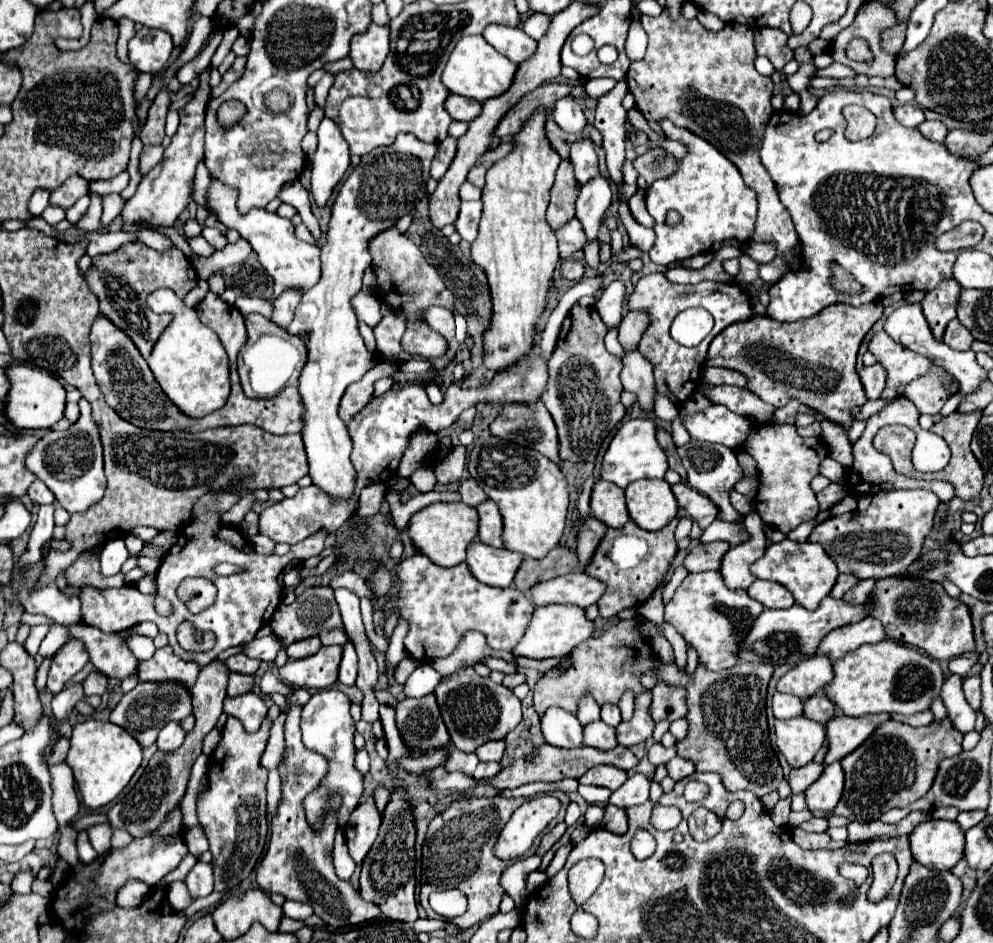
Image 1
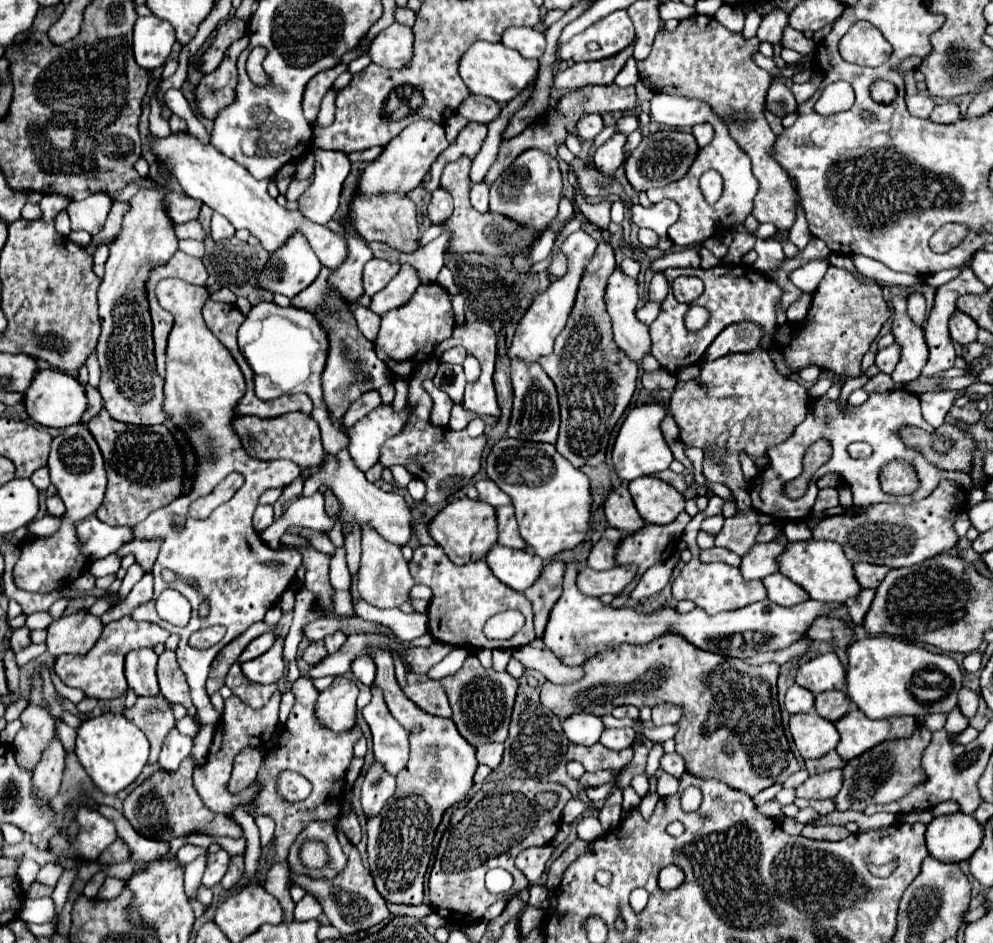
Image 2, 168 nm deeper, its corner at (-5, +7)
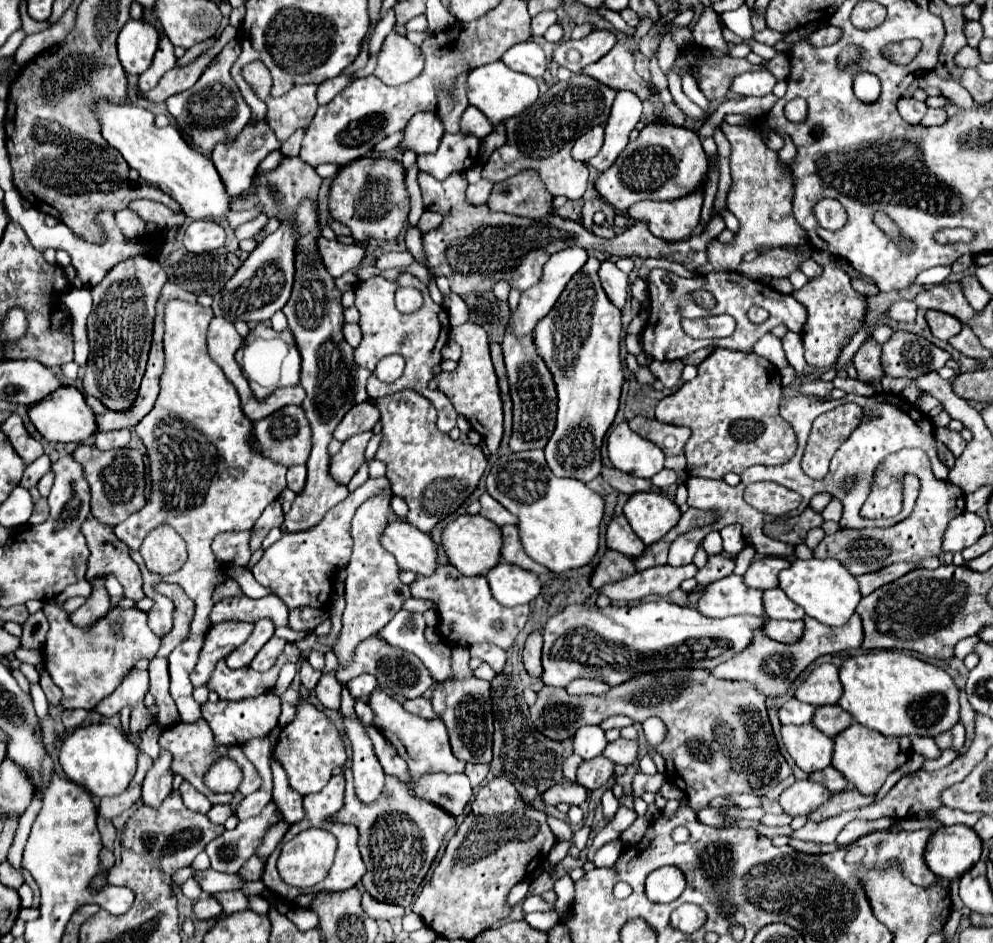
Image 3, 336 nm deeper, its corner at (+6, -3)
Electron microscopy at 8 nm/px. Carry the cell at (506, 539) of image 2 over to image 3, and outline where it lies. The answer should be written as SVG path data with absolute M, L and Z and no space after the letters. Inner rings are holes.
M505 525L501 529L503 529L503 561L513 563L513 565L517 565L521 569L527 569L527 571L533 571L533 573L549 573L547 567L535 563L523 551L523 545L521 545L521 539L519 539L519 531L517 531L515 525Z

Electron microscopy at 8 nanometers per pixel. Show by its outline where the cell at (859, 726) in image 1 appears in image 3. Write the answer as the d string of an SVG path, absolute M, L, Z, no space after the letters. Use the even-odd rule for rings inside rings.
M857 721L851 723L839 737L835 737L835 751L833 751L833 765L837 771L847 775L847 779L861 791L863 795L875 795L879 787L885 783L887 775L899 769L909 757L909 751L901 749L897 737L885 737L873 729L859 725Z

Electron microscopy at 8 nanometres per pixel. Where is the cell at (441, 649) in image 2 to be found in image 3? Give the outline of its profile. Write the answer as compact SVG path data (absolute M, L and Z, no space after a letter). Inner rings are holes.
M379 637L365 639L357 645L353 663L345 669L343 667L337 669L337 681L341 685L345 685L363 673L377 675L381 689L385 689L385 693L391 697L415 699L415 697L421 697L425 691L431 689L431 675L429 675L427 667L423 667L423 663L419 659L415 659L415 655L411 655L399 647L391 647L389 643L383 643L383 639L379 639Z

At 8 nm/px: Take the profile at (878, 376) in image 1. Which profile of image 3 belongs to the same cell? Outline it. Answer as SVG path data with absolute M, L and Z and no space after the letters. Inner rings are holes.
M895 331L889 341L883 343L881 355L885 375L913 381L927 371L939 371L949 359L951 355L947 351L909 331Z

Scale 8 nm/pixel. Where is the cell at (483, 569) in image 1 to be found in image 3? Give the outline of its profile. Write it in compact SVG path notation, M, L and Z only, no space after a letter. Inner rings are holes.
M499 563L487 573L487 579L493 597L507 607L531 603L541 591L541 581L535 573L519 569L511 563Z

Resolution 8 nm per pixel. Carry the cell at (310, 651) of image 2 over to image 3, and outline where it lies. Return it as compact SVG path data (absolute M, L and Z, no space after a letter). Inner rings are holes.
M303 661L301 669L299 669L299 677L301 677L301 685L305 689L313 691L315 685L317 685L317 681L319 681L319 677L321 677L321 671L315 671L307 661Z

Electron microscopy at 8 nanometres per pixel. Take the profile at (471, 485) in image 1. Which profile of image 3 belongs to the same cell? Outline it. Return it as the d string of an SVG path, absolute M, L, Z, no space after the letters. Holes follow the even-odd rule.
M481 495L481 515L483 517L487 517L489 521L493 521L493 523L497 523L497 525L507 525L507 523L511 523L511 525L517 525L517 519L515 519L515 515L511 515L501 503L497 503L491 495Z

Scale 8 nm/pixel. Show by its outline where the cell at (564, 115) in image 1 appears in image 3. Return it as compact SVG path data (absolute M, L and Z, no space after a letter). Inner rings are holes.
M593 127L575 141L571 157L587 163L591 157L595 157L599 153L601 145L603 145L603 127Z

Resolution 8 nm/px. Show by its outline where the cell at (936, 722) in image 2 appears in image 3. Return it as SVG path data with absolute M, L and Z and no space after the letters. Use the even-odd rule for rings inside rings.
M911 737L913 743L913 751L919 753L925 759L937 759L939 757L939 747L931 737Z

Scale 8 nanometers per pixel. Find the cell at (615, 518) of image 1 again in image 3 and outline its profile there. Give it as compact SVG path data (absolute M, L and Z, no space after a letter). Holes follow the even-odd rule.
M623 515L615 517L607 527L607 547L619 551L627 557L639 557L645 551L645 543L635 535L631 525Z

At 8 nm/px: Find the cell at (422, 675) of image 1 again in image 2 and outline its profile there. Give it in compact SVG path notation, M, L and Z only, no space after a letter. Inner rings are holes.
M458 647L454 653L450 653L450 657L444 657L442 663L434 665L434 667L430 669L430 673L426 673L426 677L428 677L428 679L442 679L442 677L446 677L446 675L454 675L454 673L462 667L462 663L464 663L466 657L468 657L468 649Z

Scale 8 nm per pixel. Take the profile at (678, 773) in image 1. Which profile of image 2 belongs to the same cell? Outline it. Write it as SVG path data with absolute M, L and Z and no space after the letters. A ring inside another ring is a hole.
M678 753L664 755L664 757L660 759L660 767L662 767L666 773L674 775L674 777L680 777L680 775L686 771L686 763L682 761L682 757L678 757Z

